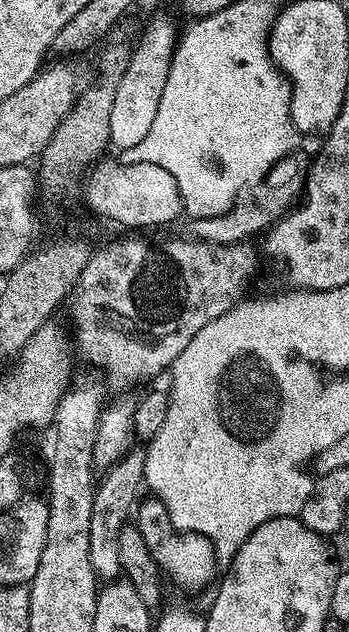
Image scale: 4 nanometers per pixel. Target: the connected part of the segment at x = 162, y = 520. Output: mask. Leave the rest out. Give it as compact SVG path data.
M146 495L136 506L136 524L148 551L156 559L158 568L178 585L186 589L202 589L214 575L214 568L220 564L220 558L214 551L214 544L199 533L183 533L174 528L168 515L168 507L156 496Z

